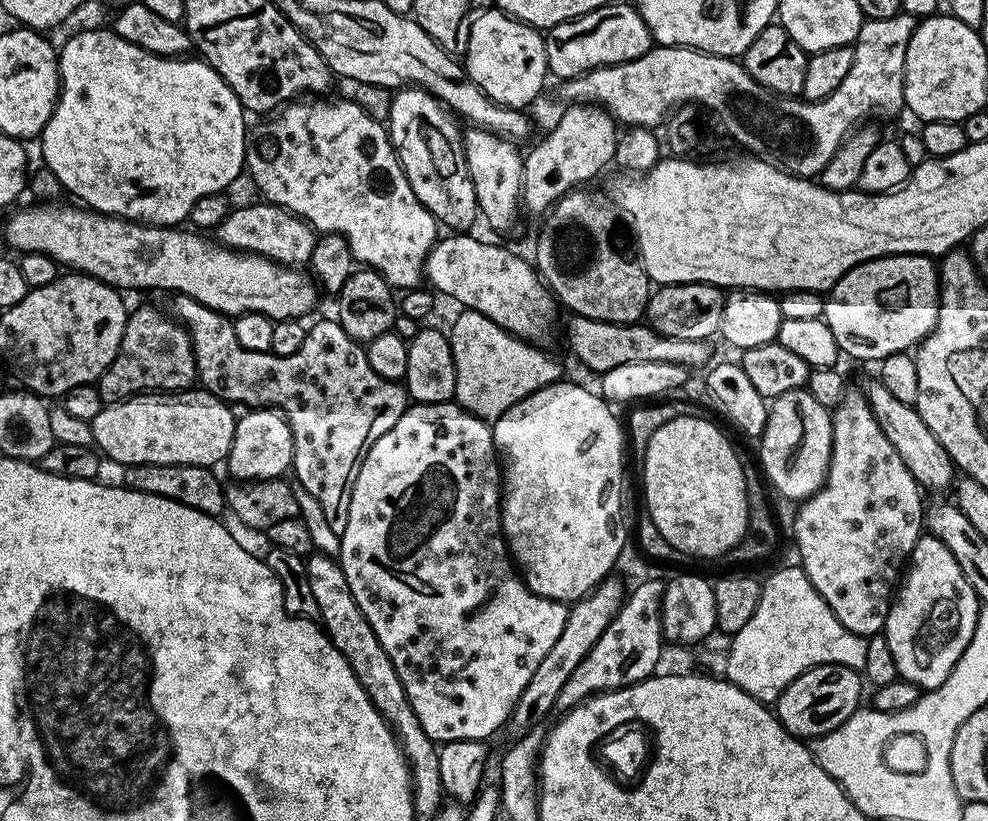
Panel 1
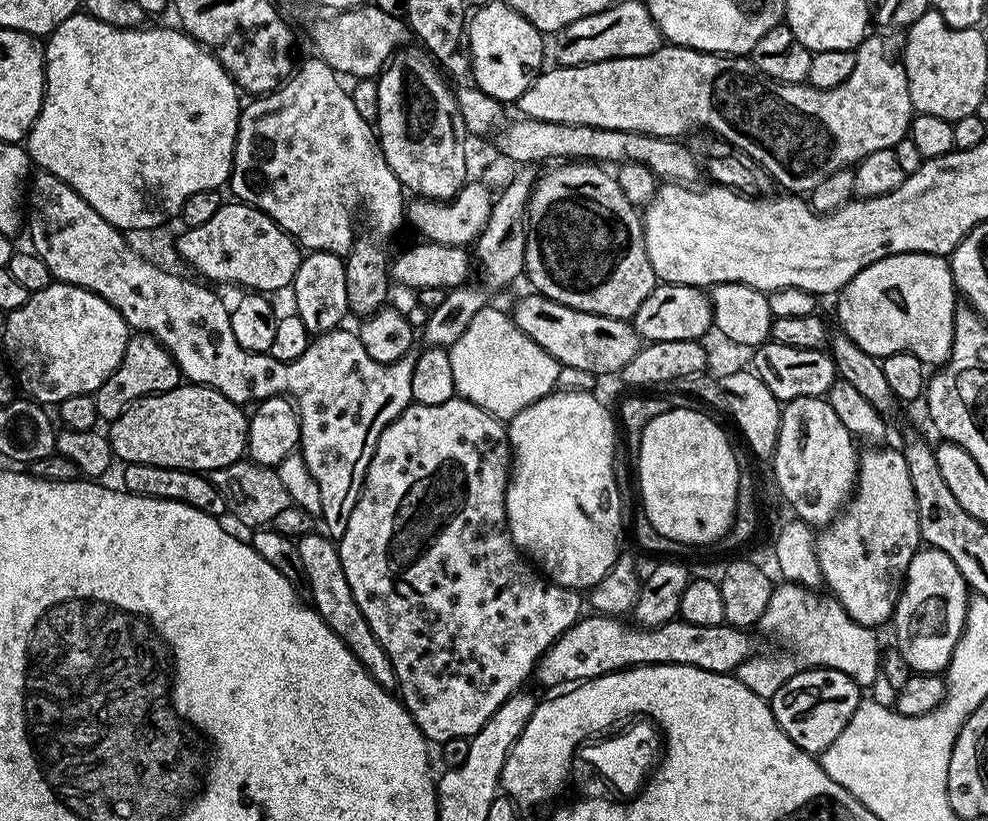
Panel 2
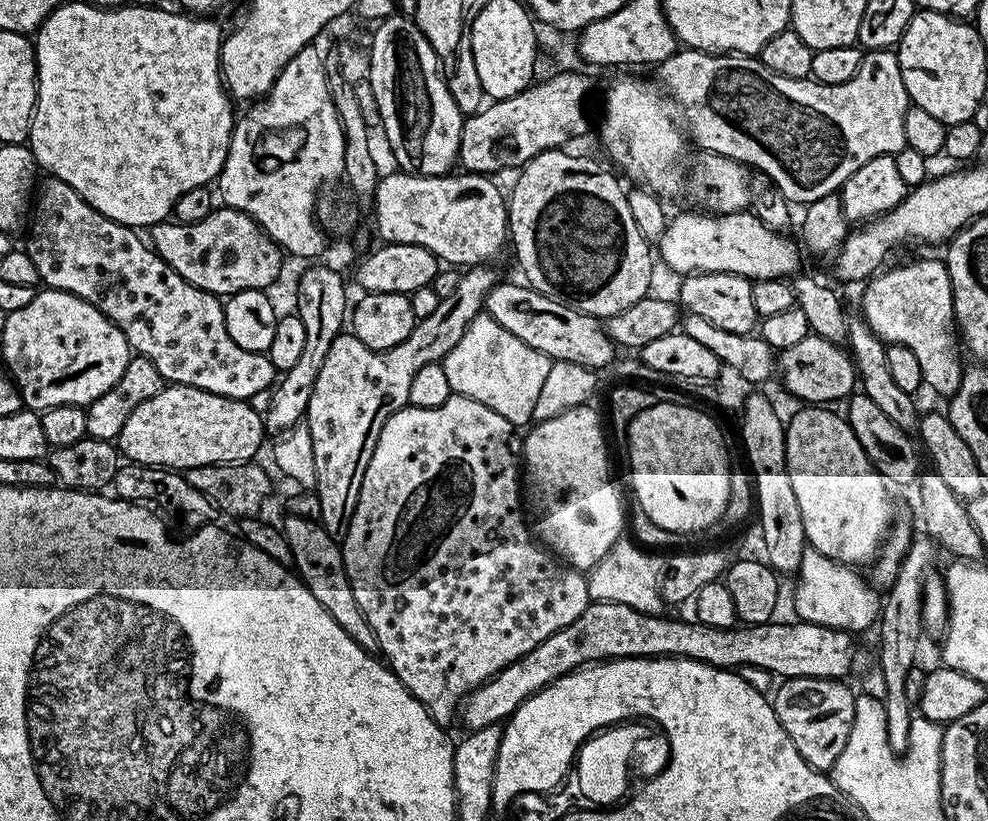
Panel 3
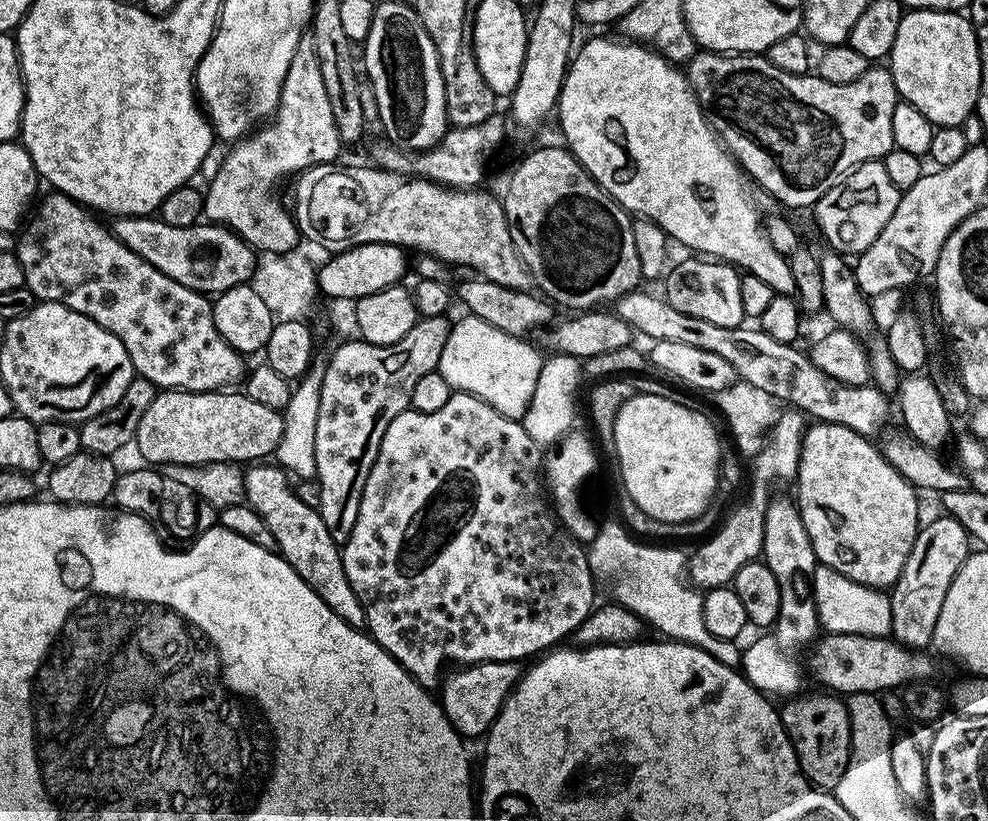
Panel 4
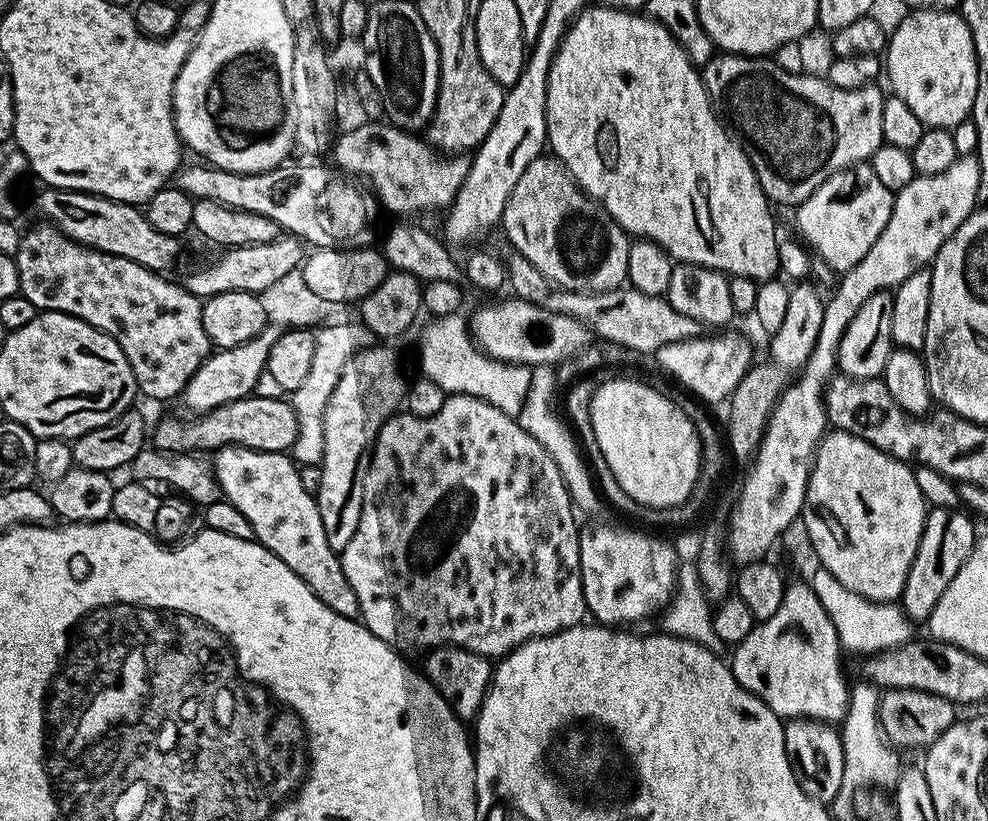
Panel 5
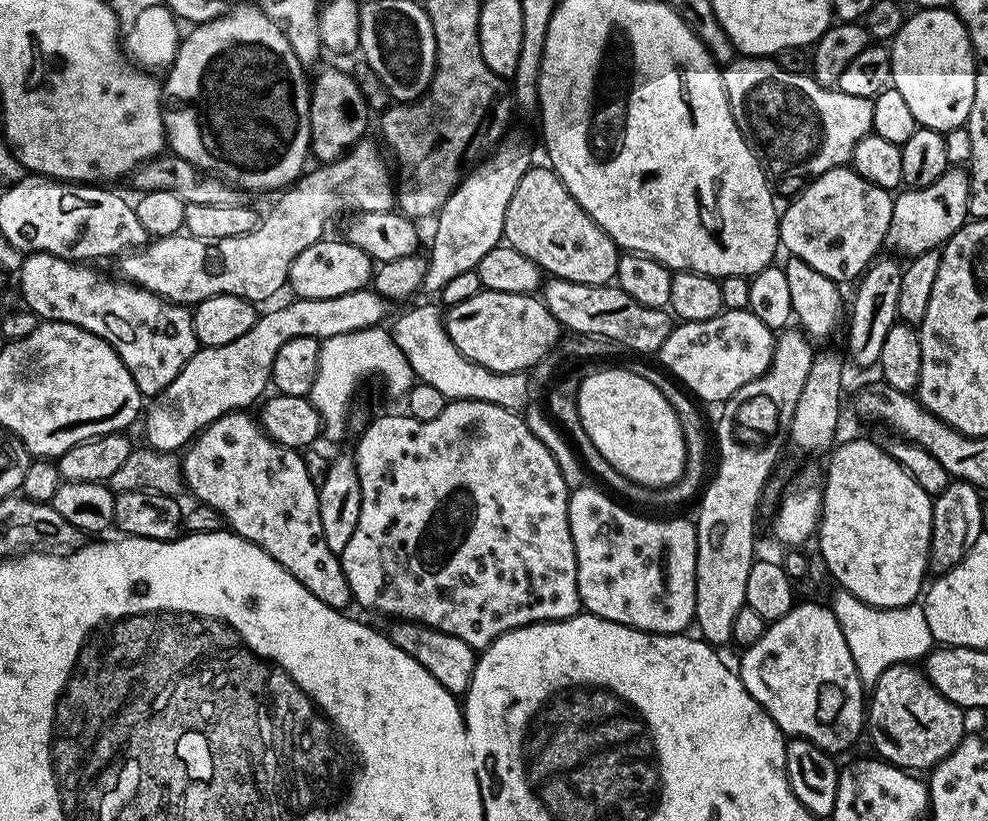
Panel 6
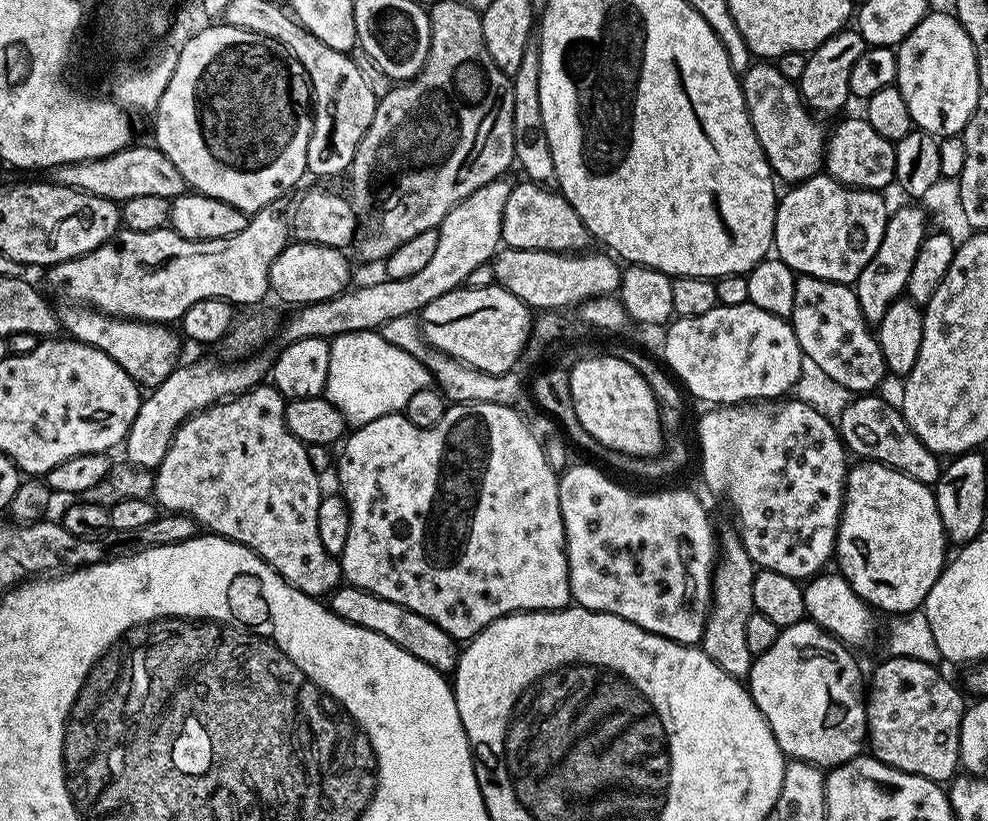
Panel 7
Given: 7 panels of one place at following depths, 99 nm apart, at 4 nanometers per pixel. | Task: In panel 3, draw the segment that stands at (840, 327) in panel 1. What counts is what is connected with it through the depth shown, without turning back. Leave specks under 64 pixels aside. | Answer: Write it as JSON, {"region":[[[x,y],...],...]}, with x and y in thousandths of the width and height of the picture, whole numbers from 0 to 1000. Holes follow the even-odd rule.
{"region":[[[954,315],[927,317],[924,322],[915,322],[912,326],[894,331],[884,335],[873,347],[873,390],[896,420],[912,419],[925,426],[933,446],[935,468],[943,471],[954,485],[963,485],[970,475],[978,448],[972,445],[974,419],[970,413],[959,320]]]}

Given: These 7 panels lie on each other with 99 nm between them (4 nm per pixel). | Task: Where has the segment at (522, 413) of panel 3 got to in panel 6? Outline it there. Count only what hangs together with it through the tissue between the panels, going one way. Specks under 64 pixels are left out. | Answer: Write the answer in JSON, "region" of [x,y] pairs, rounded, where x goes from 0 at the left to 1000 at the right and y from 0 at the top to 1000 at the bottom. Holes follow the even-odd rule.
{"region":[[[425,370],[409,380],[395,395],[397,415],[411,431],[417,457],[424,467],[439,470],[454,490],[459,487],[487,487],[500,495],[508,495],[517,502],[526,502],[534,492],[534,458],[529,453],[498,453],[472,436],[455,417],[455,407],[449,401],[447,380],[437,370]]]}

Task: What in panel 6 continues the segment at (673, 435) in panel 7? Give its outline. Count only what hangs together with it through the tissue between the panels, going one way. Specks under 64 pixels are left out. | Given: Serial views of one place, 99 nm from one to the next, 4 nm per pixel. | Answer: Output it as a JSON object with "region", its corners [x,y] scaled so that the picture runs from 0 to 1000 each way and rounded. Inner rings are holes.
{"region":[[[652,443],[650,446],[647,445],[646,452],[648,457],[653,458],[658,467],[666,470],[666,475],[674,485],[674,490],[678,490],[678,495],[690,519],[692,542],[696,549],[694,553],[694,563],[692,564],[691,580],[683,585],[676,594],[667,597],[663,594],[651,594],[649,590],[643,590],[641,585],[634,582],[626,572],[621,572],[621,568],[617,568],[617,563],[613,563],[613,558],[609,558],[609,553],[605,553],[605,543],[601,543],[601,538],[597,538],[593,524],[587,518],[587,505],[583,498],[583,474],[585,468],[582,462],[580,464],[571,463],[568,468],[561,469],[555,477],[555,502],[572,521],[570,525],[573,527],[574,535],[577,537],[580,547],[585,552],[590,569],[594,571],[598,579],[600,575],[600,577],[608,585],[606,588],[610,591],[612,596],[622,600],[629,610],[635,611],[637,615],[643,616],[645,620],[651,621],[656,626],[672,626],[675,625],[672,624],[675,619],[684,619],[687,614],[698,613],[699,609],[701,613],[711,598],[711,591],[715,585],[715,576],[719,570],[719,560],[717,565],[717,541],[719,546],[719,531],[718,527],[717,531],[713,527],[713,512],[709,508],[707,499],[704,498],[705,488],[701,486],[679,457],[673,456],[667,447],[664,448],[659,448],[658,445]]]}

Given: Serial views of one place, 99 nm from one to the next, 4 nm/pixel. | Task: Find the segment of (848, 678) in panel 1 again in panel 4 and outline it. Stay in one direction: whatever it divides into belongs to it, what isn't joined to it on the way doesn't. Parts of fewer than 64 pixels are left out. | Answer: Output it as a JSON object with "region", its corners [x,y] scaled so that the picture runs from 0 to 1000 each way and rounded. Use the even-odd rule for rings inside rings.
{"region":[[[834,845],[838,848],[814,848],[807,847],[799,851],[795,862],[788,864],[789,877],[798,892],[800,904],[806,915],[806,928],[809,939],[814,942],[816,949],[828,960],[835,962],[845,961],[846,954],[852,948],[852,943],[858,932],[858,924],[862,917],[862,881],[858,868],[857,856],[849,847]]]}

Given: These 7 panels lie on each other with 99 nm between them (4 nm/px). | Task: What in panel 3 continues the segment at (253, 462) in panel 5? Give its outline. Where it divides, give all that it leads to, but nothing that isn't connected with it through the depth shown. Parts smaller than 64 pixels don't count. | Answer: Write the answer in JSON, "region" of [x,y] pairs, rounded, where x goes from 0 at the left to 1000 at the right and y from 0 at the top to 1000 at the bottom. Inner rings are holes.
{"region":[[[291,629],[288,635],[285,647],[294,665],[298,697],[304,710],[311,714],[312,721],[318,724],[318,733],[328,741],[328,748],[344,764],[344,769],[350,771],[353,780],[359,782],[361,789],[367,789],[372,797],[380,795],[381,773],[379,767],[374,767],[374,758],[370,758],[370,748],[366,748],[362,738],[362,728],[358,728],[345,664],[321,635],[301,629]]]}

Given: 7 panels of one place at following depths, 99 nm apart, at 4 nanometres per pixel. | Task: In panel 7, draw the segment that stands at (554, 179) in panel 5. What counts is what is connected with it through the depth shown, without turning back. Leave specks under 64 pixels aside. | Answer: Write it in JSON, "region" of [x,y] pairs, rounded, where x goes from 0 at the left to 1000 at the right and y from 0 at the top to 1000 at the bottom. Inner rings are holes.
{"region":[[[547,222],[519,223],[512,256],[506,263],[506,291],[515,302],[587,309],[596,301],[597,284],[577,245]]]}

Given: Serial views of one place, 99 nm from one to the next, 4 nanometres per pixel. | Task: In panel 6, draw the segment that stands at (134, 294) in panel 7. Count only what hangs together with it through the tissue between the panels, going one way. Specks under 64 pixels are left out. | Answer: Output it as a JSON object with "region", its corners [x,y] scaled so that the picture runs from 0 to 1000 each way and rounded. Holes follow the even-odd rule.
{"region":[[[365,168],[344,191],[343,195],[338,195],[335,197],[325,199],[324,205],[320,205],[315,210],[315,207],[309,208],[307,213],[303,216],[295,227],[286,230],[282,235],[283,239],[279,244],[279,250],[272,256],[268,263],[260,272],[257,280],[253,280],[253,285],[241,285],[241,290],[196,290],[195,287],[189,285],[179,285],[176,287],[163,287],[161,290],[155,291],[153,295],[146,298],[144,302],[140,302],[131,306],[129,309],[122,311],[120,313],[119,320],[121,320],[120,335],[124,340],[129,341],[131,346],[139,346],[141,351],[147,351],[152,353],[156,358],[160,358],[166,365],[174,365],[177,370],[184,370],[187,373],[197,373],[201,370],[203,365],[211,364],[217,359],[239,359],[241,363],[249,364],[254,368],[262,368],[261,365],[271,365],[279,354],[284,350],[285,352],[291,345],[291,330],[294,324],[298,319],[298,314],[302,314],[302,309],[306,309],[306,305],[310,305],[310,300],[318,300],[318,295],[322,295],[326,290],[326,284],[328,276],[331,275],[332,270],[342,259],[342,258],[352,258],[355,253],[357,256],[373,256],[373,255],[396,255],[398,250],[402,247],[403,234],[399,228],[397,229],[397,210],[393,206],[393,200],[389,196],[390,186],[387,184],[386,177],[382,174],[380,169],[372,171],[373,168]]]}

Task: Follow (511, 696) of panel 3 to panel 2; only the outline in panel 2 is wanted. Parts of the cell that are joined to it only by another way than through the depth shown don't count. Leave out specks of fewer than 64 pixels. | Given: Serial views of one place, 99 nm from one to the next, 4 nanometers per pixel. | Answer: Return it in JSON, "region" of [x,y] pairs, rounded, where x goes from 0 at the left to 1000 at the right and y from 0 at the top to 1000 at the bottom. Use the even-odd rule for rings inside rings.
{"region":[[[596,749],[576,762],[548,797],[543,808],[540,828],[549,837],[566,839],[568,836],[582,836],[593,828],[618,819],[631,819],[633,814],[643,814],[650,809],[685,809],[741,821],[749,809],[763,798],[762,771],[752,765],[742,765],[739,760],[702,762],[702,758],[685,753],[665,765],[635,765],[630,758],[632,755],[622,749]]]}

